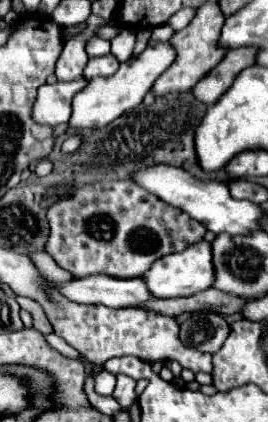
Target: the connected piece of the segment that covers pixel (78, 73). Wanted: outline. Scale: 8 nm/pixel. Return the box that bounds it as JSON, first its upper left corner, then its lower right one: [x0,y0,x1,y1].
[55,16,105,82]

